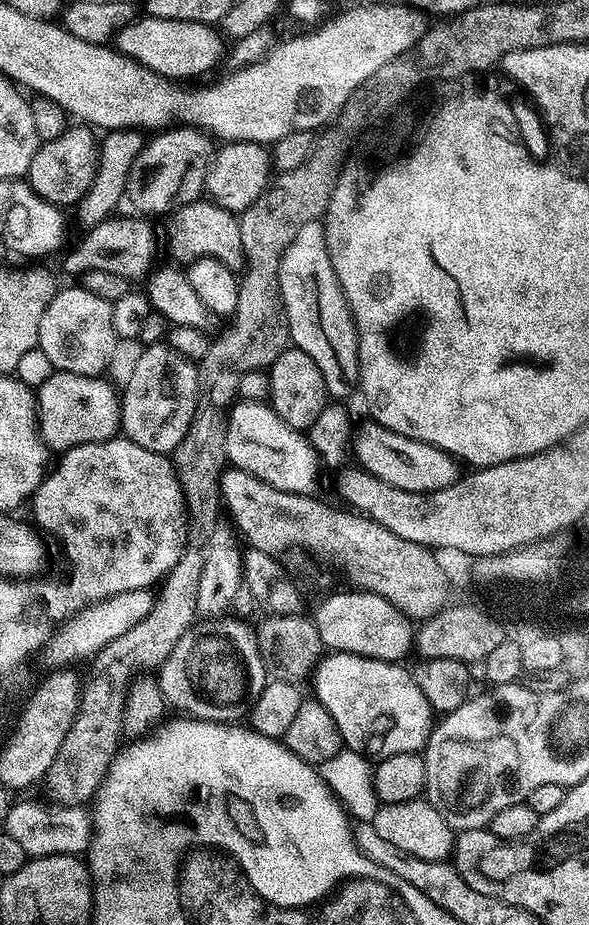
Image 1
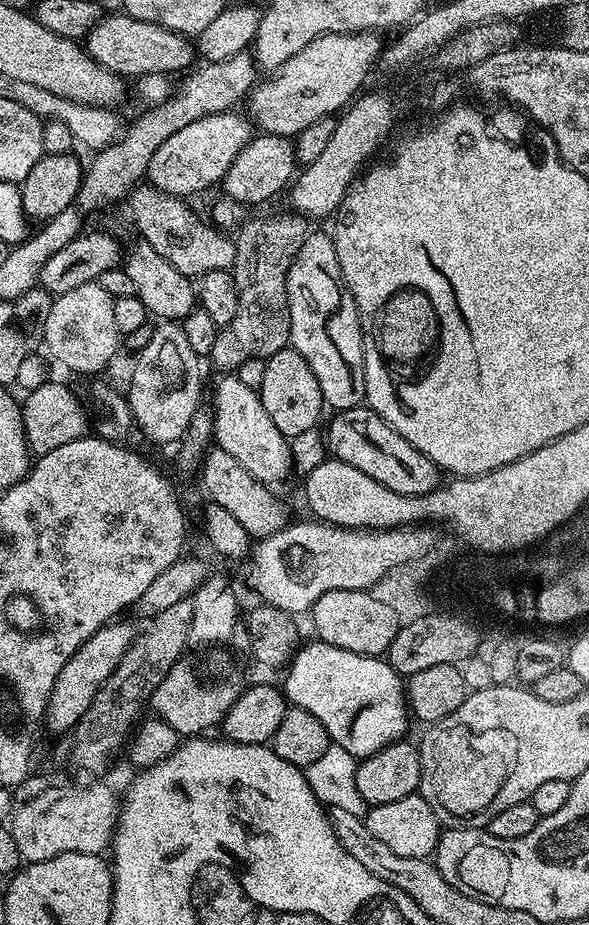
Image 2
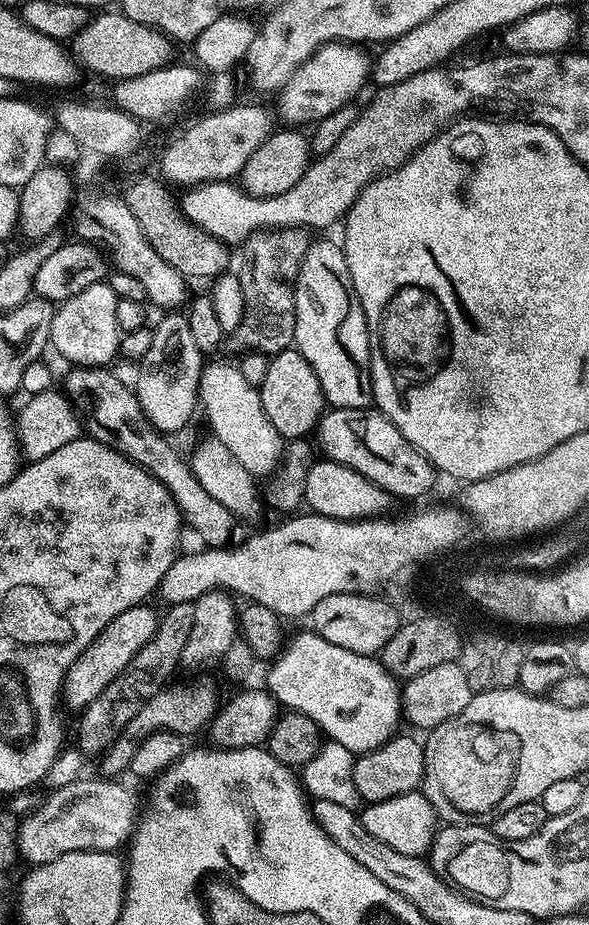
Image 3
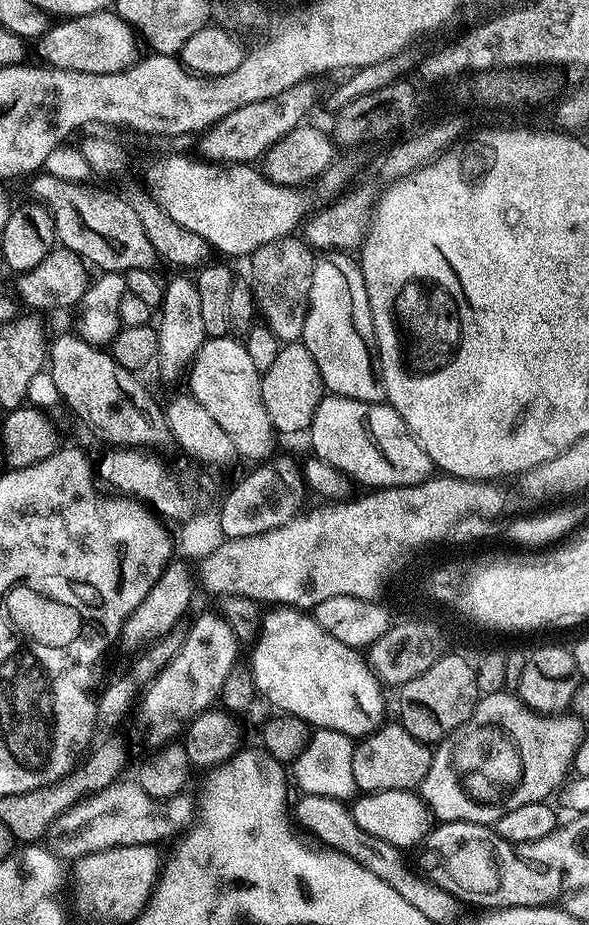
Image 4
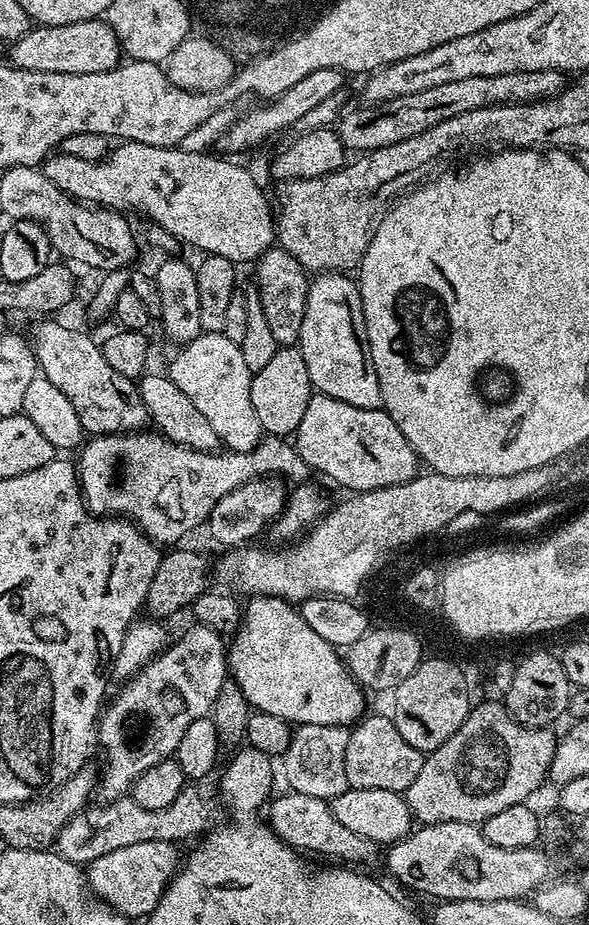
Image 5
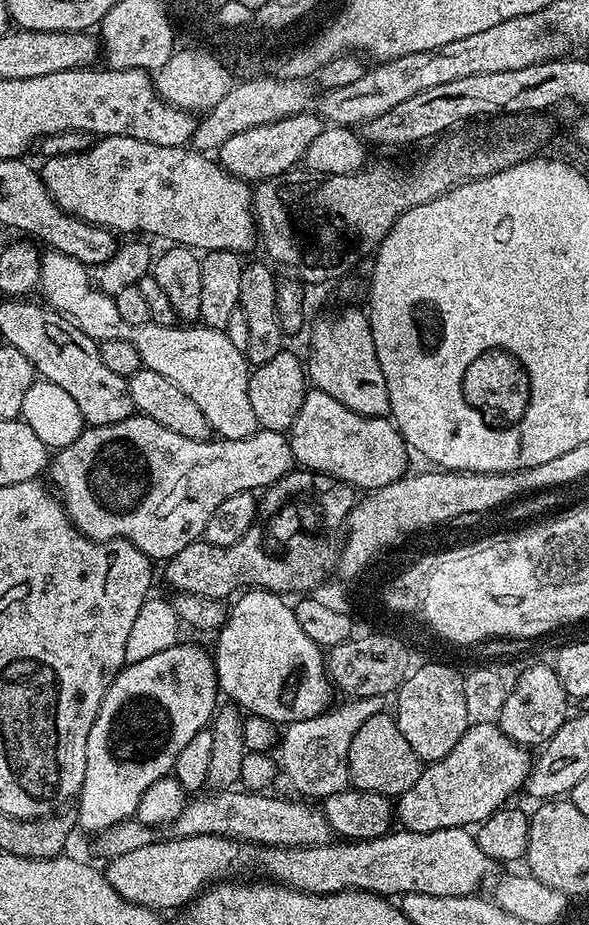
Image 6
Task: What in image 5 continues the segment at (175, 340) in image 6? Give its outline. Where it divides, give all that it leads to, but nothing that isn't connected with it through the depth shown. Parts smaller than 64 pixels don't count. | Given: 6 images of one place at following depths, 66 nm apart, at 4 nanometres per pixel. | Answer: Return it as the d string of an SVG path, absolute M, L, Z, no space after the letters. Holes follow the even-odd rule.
M205 332L187 341L181 348L184 349L166 368L166 374L172 379L174 386L178 386L178 390L182 390L182 394L186 394L186 398L190 398L194 406L198 406L198 411L209 420L210 426L214 426L214 434L218 434L225 449L233 452L251 452L262 439L262 429L258 414L254 412L254 402L251 401L253 371L247 368L239 344L230 342L230 338L226 338L223 332Z

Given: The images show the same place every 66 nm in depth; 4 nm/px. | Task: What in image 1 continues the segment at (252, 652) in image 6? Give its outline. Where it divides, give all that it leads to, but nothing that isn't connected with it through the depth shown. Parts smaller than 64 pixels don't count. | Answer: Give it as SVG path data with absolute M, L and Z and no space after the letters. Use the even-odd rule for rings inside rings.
M332 652L325 655L323 659L316 664L314 668L314 677L316 676L316 692L315 699L320 701L320 705L325 708L330 714L330 718L334 718L334 722L340 731L340 739L343 747L349 752L361 752L362 755L369 758L383 758L385 756L393 756L394 754L402 754L403 752L420 752L424 745L428 743L428 735L434 727L434 713L428 703L421 696L421 691L418 690L416 679L412 677L411 671L400 662L389 662L387 660L371 660L365 656L351 656L348 652Z

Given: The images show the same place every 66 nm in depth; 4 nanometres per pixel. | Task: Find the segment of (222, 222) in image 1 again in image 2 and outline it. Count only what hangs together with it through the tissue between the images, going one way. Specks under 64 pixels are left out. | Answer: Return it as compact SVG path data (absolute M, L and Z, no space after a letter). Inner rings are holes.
M140 182L128 195L126 207L132 211L132 220L140 231L139 239L145 244L154 246L174 270L183 276L199 278L209 268L232 266L236 263L236 245L227 231L204 220L179 196L171 196L162 190L152 187L147 182Z

